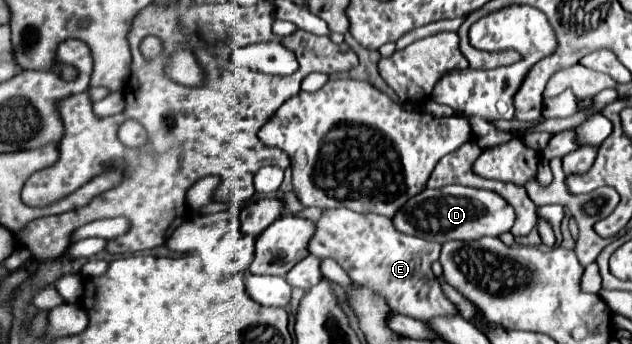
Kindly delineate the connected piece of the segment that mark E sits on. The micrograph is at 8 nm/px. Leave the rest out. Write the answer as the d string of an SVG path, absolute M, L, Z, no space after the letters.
M347 208L325 210L317 222L317 232L309 242L309 252L319 258L333 258L355 282L377 290L393 312L423 322L457 312L449 298L445 298L439 280L431 272L431 264L439 258L441 244L401 234L395 230L393 218L359 214Z

